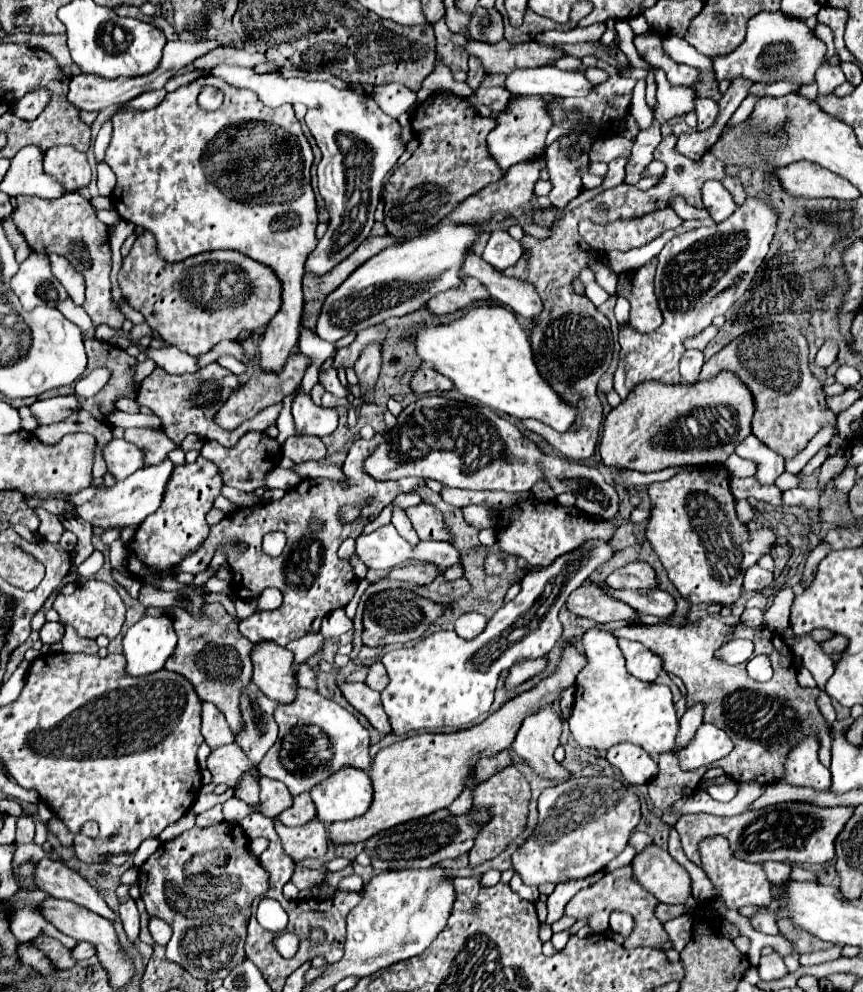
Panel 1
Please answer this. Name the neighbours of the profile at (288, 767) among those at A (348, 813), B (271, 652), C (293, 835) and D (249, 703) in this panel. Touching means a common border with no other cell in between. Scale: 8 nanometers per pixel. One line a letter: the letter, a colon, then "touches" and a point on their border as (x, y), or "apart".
A: touches (338, 771)
B: touches (292, 701)
C: apart
D: touches (277, 735)

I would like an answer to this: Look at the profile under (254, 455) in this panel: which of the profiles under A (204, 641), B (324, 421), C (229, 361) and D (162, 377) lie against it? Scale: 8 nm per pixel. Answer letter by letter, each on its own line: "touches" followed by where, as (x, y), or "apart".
A: apart
B: apart
C: apart
D: touches (238, 439)

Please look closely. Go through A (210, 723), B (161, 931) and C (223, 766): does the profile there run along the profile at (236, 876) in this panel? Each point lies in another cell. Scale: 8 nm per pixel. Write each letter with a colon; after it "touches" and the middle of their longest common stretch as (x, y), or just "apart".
A: apart
B: touches (168, 924)
C: apart

